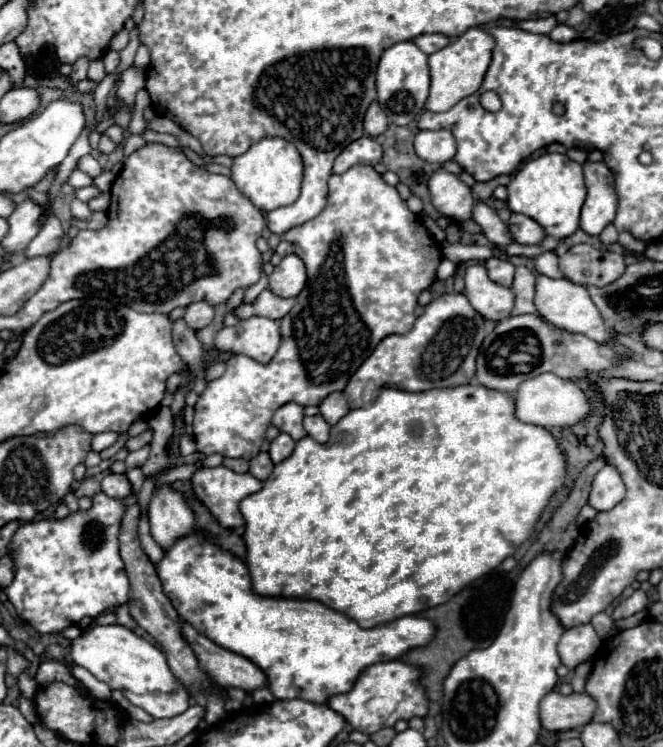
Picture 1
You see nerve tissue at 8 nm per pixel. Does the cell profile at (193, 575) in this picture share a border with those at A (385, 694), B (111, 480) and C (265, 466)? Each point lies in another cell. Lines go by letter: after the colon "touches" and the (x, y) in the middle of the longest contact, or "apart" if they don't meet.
A: touches (359, 676)
B: apart
C: apart

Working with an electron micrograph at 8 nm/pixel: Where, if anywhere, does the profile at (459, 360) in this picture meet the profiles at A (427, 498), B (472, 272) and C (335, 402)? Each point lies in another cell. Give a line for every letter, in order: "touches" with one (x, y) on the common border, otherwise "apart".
A: touches (429, 389)
B: touches (475, 309)
C: touches (346, 400)

